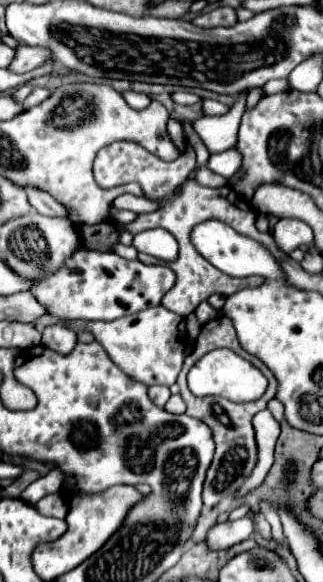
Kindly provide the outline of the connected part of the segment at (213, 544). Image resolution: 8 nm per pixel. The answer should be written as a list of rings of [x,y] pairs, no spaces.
[[[240,518],[236,522],[220,522],[208,530],[206,546],[208,550],[228,550],[230,546],[250,538],[254,524],[250,518]]]

